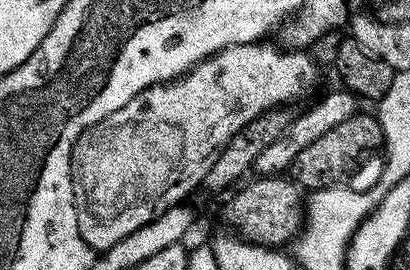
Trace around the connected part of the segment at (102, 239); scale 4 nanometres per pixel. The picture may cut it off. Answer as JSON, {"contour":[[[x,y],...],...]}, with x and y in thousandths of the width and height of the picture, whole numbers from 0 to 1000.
{"contour":[[[649,159],[563,163],[556,178],[541,178],[520,207],[510,207],[505,222],[493,222],[485,237],[473,241],[461,267],[434,293],[407,296],[402,311],[373,311],[368,326],[351,330],[312,378],[302,378],[302,393],[293,393],[293,407],[263,422],[263,437],[234,452],[190,500],[171,574],[171,641],[180,652],[185,822],[195,837],[195,867],[205,881],[205,896],[229,922],[232,937],[259,933],[273,911],[283,911],[283,896],[293,896],[293,881],[312,881],[312,867],[341,852],[341,837],[361,837],[361,822],[371,822],[383,800],[400,793],[400,778],[446,752],[456,737],[451,726],[461,719],[463,696],[478,693],[480,681],[485,693],[500,670],[507,630],[517,630],[517,615],[527,600],[527,585],[537,585],[546,541],[556,541],[556,526],[566,526],[566,511],[588,474],[605,467],[605,452],[615,452],[634,419],[649,415],[656,400],[685,400],[705,389],[705,370],[741,352],[773,304],[776,252],[766,241],[763,215],[754,207],[759,200],[754,189],[700,185],[676,159],[671,159],[673,167]]]}

